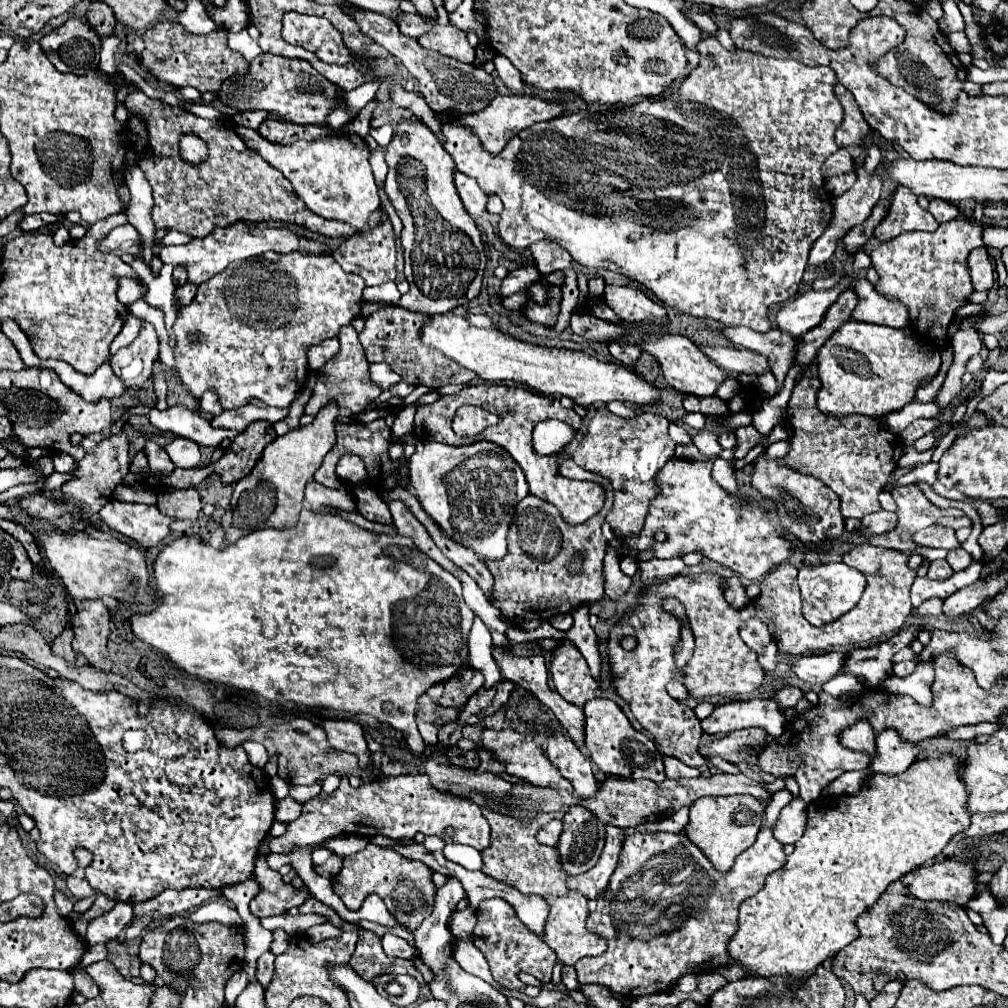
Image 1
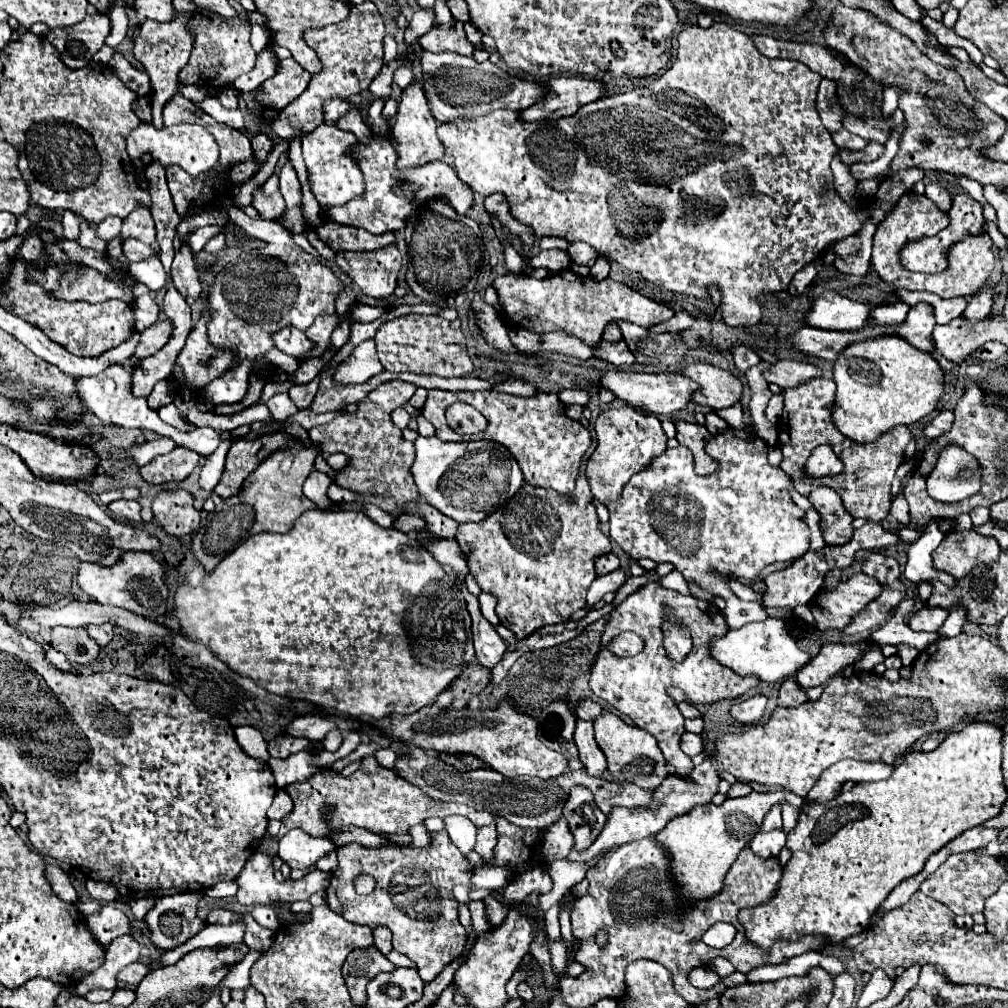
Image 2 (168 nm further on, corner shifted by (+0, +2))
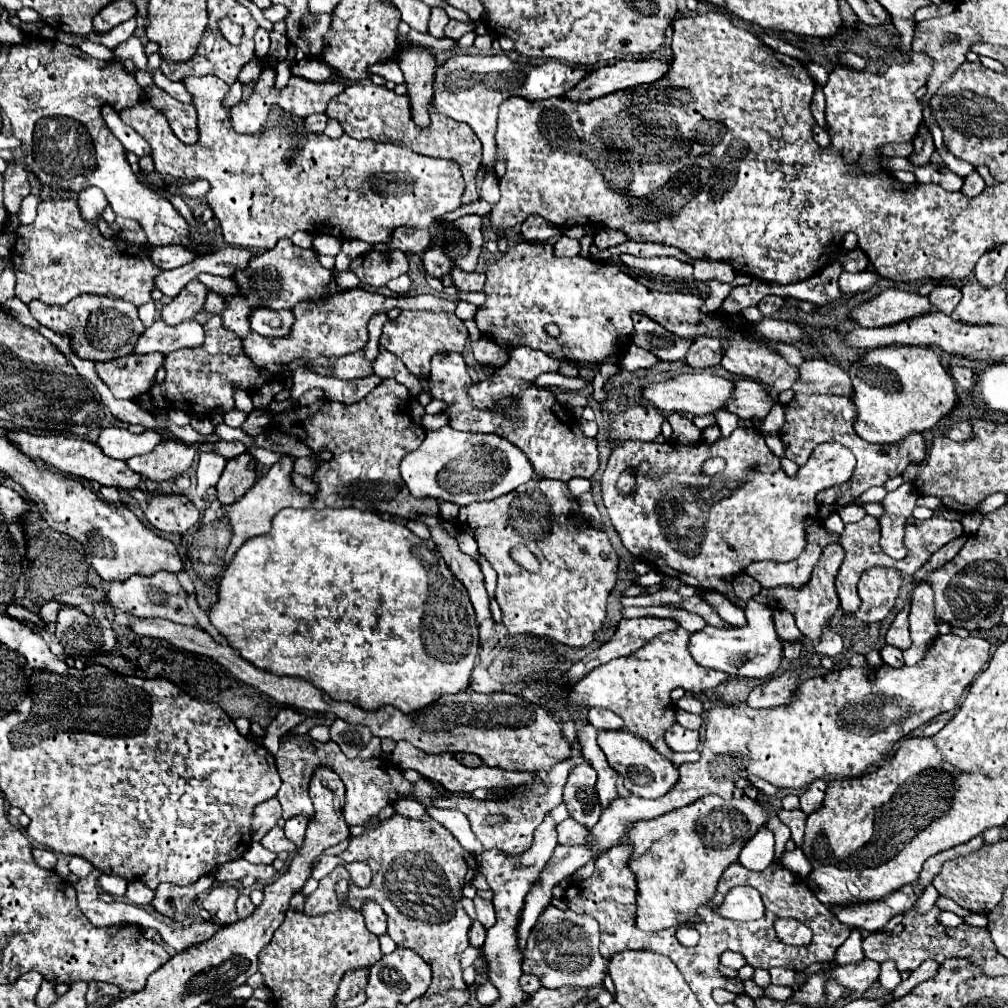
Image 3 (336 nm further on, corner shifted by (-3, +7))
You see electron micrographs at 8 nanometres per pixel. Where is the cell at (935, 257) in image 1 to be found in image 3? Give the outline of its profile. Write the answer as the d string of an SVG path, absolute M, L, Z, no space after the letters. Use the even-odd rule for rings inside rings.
M970 173L966 179L964 179L964 187L962 187L962 193L972 197L972 195L980 195L980 191L986 187L984 179L980 177L980 173Z

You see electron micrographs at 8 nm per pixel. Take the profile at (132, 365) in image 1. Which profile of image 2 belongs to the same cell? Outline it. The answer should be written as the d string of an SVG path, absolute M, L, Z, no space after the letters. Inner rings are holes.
M161 320L161 322L155 322L153 326L145 328L145 330L139 334L141 338L139 338L139 344L137 344L135 354L129 358L129 364L131 364L131 366L137 366L143 358L151 356L151 354L157 352L161 346L165 346L167 340L169 340L169 336L171 336L171 332L173 332L173 328L171 328L169 320Z

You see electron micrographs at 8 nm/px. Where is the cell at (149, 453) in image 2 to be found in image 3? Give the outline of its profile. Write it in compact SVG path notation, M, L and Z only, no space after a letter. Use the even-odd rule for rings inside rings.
M108 427L100 431L96 445L104 451L104 455L126 461L134 455L144 455L152 451L160 441L162 435L158 431L144 431L142 435L132 435L126 427Z

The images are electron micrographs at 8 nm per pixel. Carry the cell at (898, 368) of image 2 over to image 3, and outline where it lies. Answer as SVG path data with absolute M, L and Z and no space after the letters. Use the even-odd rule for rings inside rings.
M892 345L870 349L862 361L850 367L848 375L856 387L856 395L852 397L858 407L856 433L868 443L894 445L910 433L934 429L958 405L950 373L928 347Z

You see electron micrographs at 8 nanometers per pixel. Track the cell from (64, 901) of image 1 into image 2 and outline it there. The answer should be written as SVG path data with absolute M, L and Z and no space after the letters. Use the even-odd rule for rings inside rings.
M51 864L47 866L45 872L47 872L45 876L47 876L47 880L49 880L53 892L57 894L57 898L63 900L63 902L75 904L75 902L77 902L77 892L75 892L75 886L73 886L69 874L67 874L63 868L51 866Z

